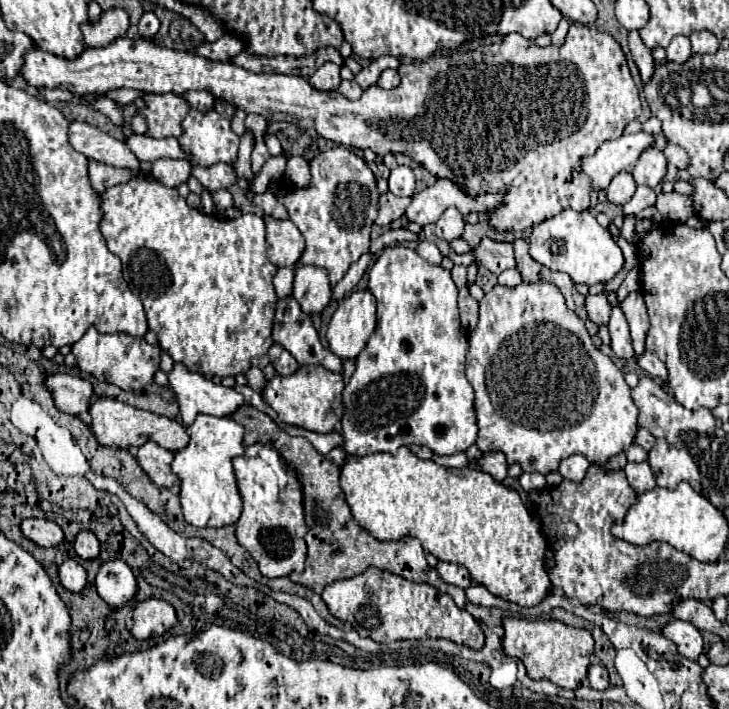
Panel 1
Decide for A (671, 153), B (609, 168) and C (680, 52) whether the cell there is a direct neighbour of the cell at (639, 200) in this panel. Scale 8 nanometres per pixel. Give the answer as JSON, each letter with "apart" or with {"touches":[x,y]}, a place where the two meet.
{"A":"apart","B":"apart","C":"apart"}

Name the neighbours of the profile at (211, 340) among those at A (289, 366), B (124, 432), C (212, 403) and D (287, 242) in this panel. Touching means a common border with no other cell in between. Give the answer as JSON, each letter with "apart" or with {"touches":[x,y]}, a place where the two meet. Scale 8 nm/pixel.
{"A":{"touches":[268,354]},"B":"apart","C":{"touches":[193,371]},"D":{"touches":[265,231]}}

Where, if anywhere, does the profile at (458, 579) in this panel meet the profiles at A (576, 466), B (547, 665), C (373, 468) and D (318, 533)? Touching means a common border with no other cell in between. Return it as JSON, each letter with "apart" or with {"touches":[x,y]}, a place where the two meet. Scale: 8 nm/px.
{"A":"apart","B":"apart","C":{"touches":[458,564]},"D":{"touches":[447,582]}}

